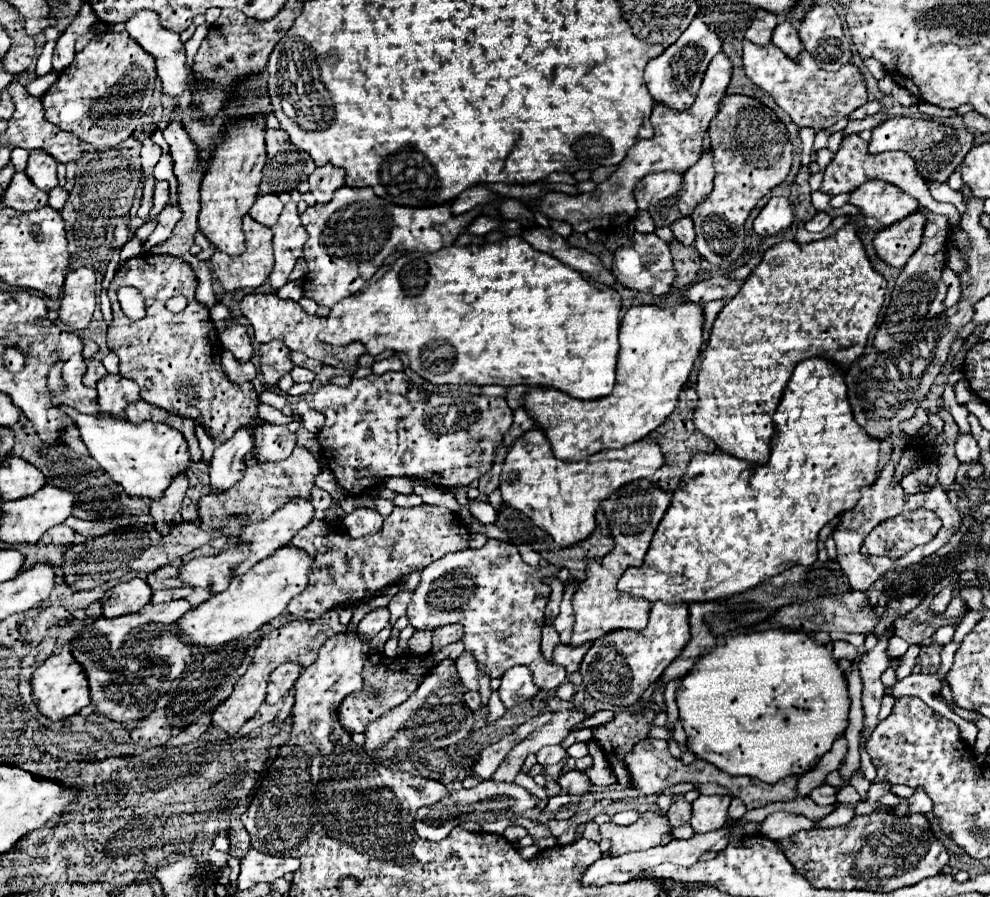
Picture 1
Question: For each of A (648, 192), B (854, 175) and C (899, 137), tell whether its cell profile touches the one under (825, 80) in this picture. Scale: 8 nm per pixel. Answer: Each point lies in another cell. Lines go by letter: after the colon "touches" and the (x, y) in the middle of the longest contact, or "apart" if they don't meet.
A: apart
B: apart
C: apart

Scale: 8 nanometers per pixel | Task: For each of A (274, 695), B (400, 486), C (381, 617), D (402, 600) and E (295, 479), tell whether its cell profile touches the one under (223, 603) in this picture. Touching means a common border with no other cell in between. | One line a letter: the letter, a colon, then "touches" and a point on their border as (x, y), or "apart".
A: apart
B: apart
C: apart
D: apart
E: apart

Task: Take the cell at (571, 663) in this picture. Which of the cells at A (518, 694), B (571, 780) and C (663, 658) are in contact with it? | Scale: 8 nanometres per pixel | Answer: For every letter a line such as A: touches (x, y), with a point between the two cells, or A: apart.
A: apart
B: apart
C: touches (583, 656)

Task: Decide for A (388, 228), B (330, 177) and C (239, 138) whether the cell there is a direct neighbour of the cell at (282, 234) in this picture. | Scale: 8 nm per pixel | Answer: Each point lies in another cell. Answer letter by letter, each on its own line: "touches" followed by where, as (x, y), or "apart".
A: touches (307, 233)
B: apart
C: apart

